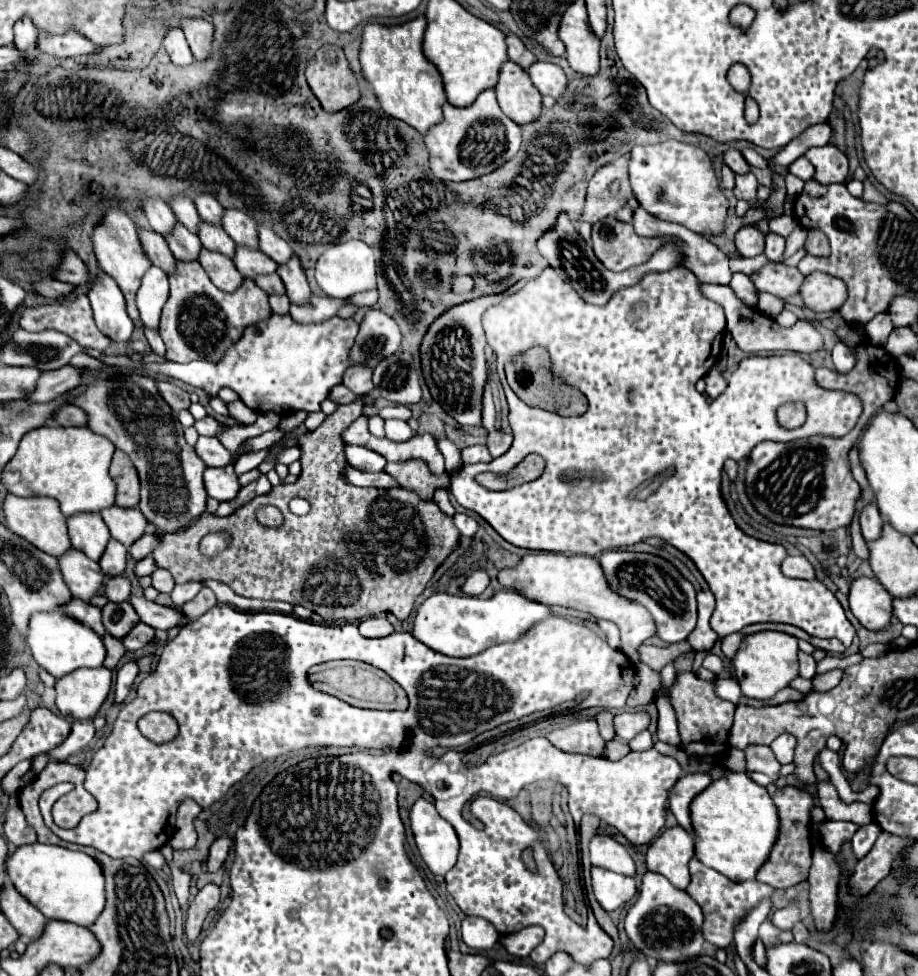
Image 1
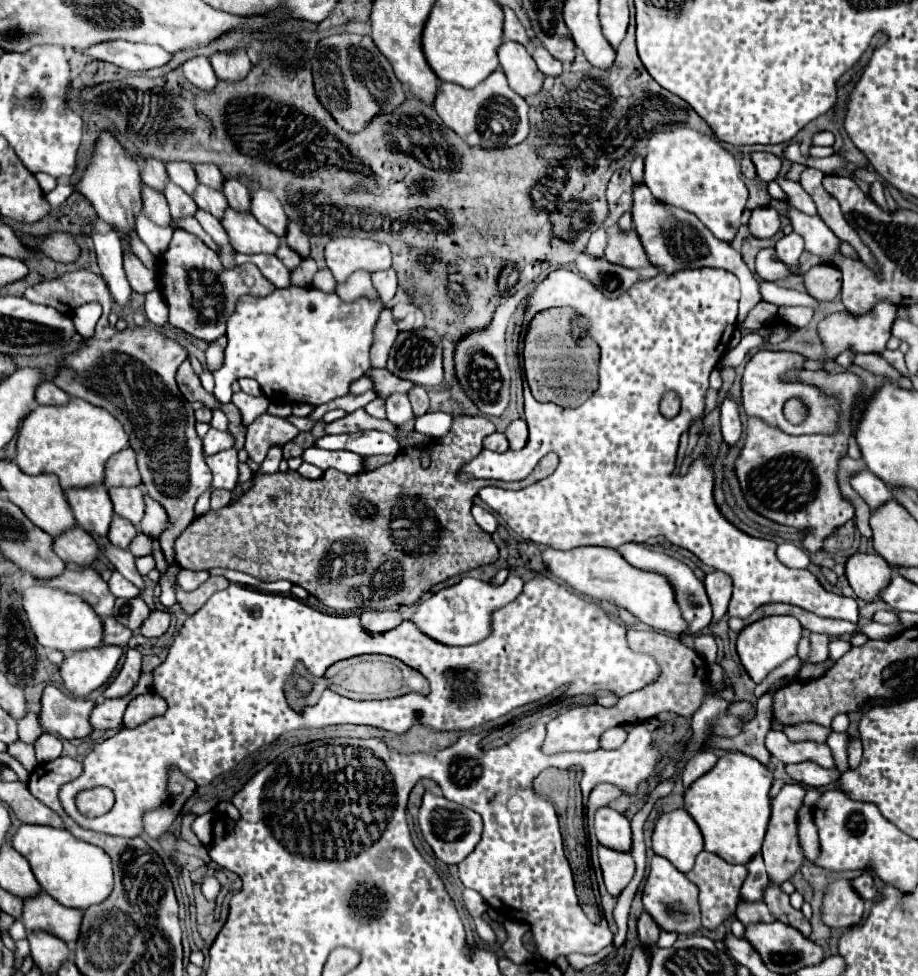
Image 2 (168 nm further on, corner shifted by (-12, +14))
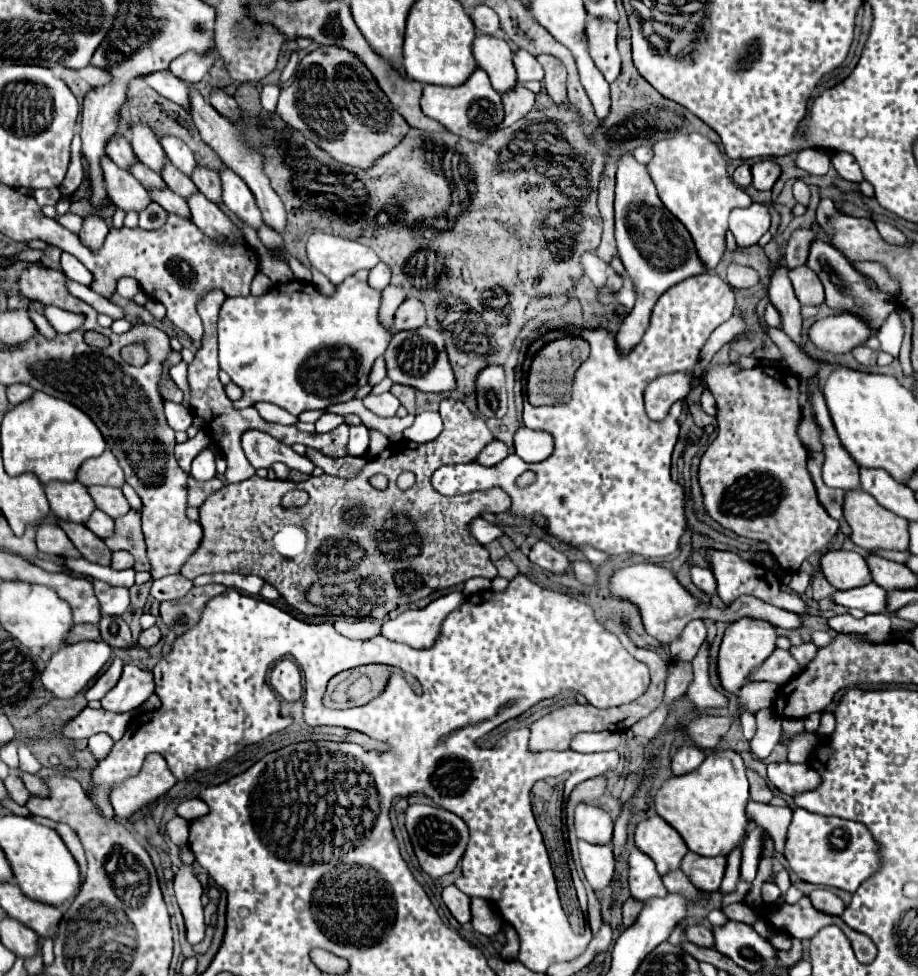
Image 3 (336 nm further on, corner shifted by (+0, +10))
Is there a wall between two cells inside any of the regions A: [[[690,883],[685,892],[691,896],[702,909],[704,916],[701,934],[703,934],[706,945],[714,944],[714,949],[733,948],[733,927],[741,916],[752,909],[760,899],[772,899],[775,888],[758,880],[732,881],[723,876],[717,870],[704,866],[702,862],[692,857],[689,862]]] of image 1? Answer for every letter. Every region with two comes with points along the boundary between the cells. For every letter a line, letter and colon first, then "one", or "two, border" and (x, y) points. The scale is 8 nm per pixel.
A: one

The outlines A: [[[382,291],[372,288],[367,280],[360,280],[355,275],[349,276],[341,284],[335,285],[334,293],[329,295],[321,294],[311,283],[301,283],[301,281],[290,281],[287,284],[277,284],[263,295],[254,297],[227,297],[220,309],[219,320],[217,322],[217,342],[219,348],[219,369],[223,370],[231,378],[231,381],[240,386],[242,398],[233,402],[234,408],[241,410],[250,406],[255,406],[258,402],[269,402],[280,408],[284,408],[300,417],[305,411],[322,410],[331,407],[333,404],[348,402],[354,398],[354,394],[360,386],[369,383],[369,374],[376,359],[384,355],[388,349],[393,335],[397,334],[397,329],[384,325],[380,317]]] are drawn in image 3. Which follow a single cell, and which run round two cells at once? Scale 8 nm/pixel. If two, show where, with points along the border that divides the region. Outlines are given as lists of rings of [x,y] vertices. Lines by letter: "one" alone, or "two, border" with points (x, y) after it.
A: one

